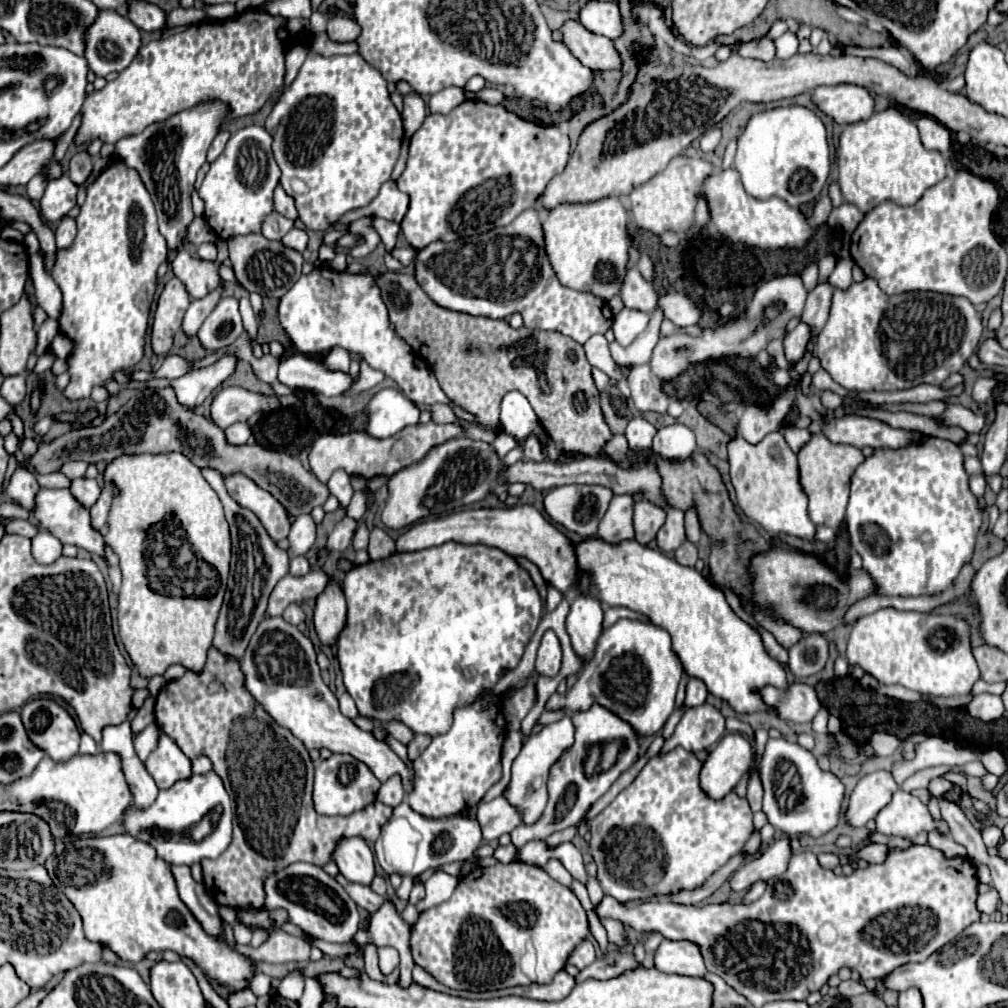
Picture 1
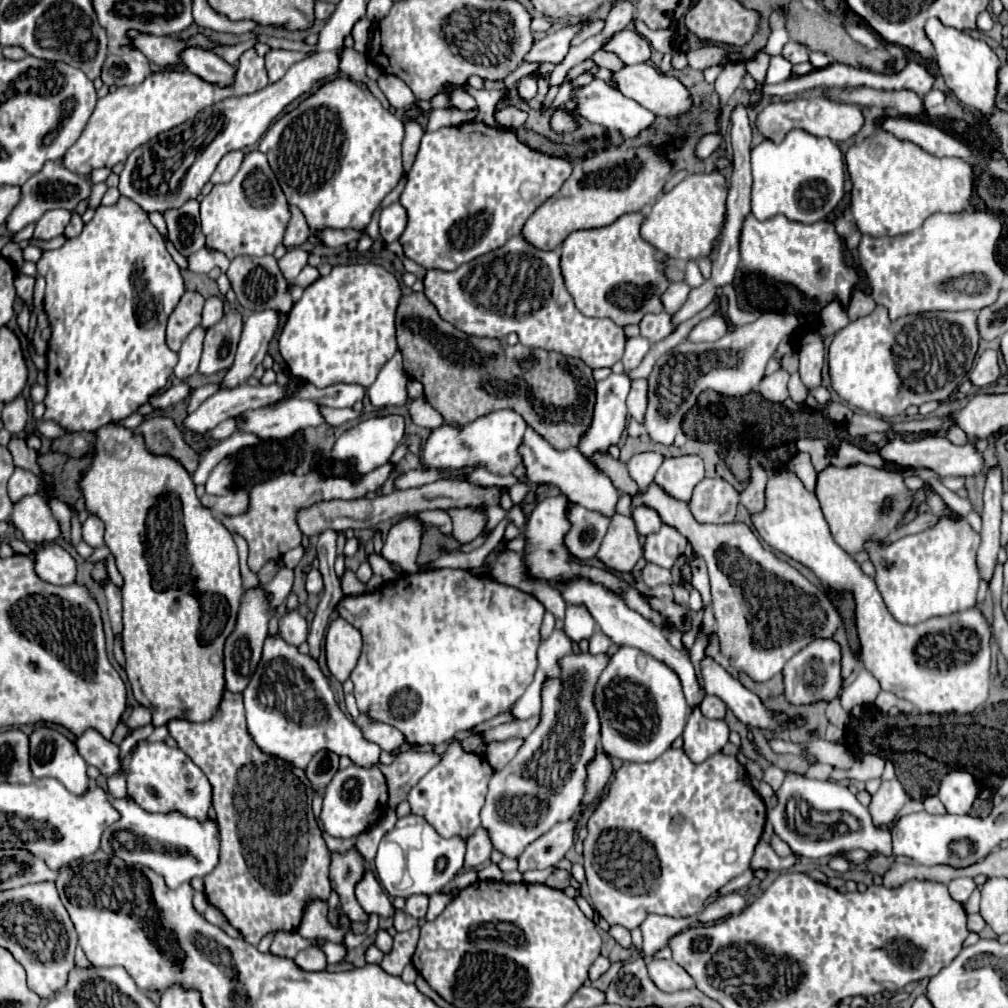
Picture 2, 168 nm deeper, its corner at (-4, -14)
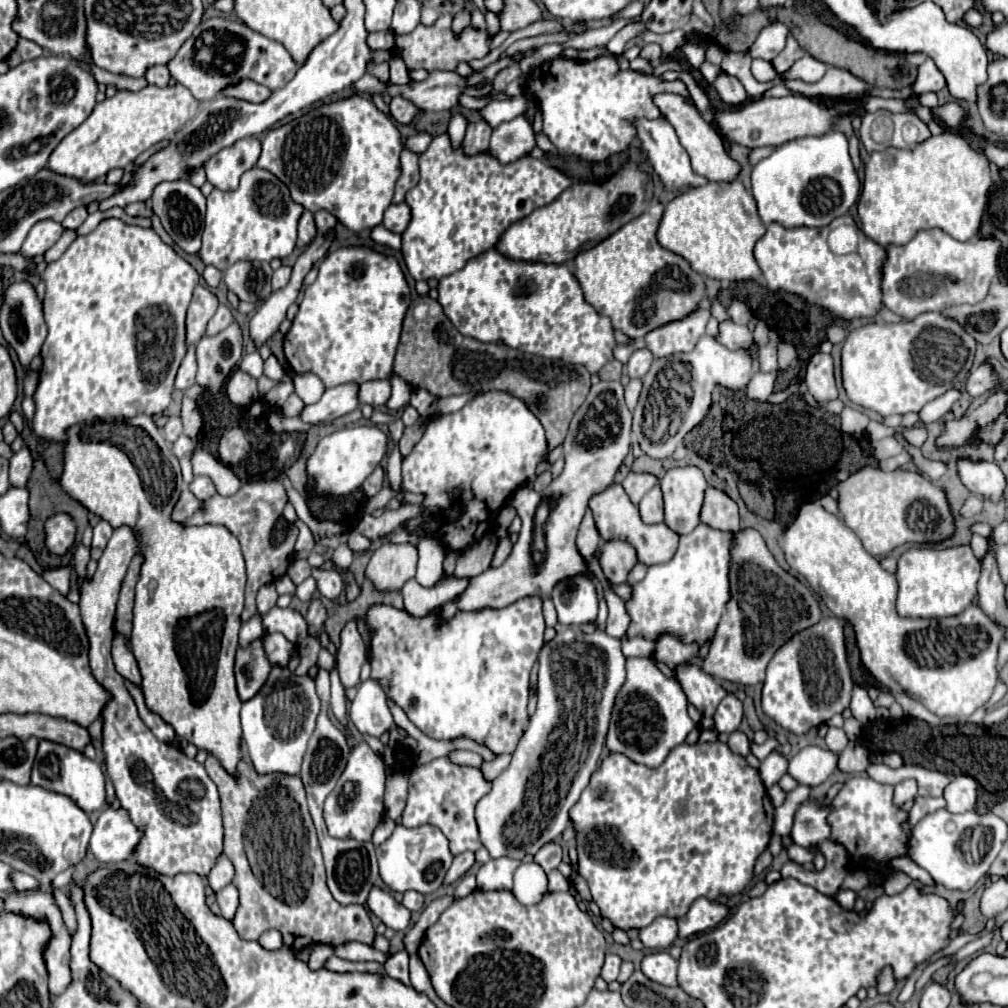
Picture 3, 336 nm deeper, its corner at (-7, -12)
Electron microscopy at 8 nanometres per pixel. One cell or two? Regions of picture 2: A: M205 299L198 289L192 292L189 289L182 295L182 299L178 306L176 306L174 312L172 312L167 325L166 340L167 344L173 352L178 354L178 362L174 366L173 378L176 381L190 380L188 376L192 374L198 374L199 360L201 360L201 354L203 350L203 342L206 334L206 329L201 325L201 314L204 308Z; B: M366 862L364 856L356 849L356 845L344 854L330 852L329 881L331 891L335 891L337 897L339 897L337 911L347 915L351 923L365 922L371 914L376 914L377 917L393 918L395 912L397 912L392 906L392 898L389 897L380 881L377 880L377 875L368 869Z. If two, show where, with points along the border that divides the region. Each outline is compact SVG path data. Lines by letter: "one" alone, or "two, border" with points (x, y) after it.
A: two, border (200, 325), (183, 340), (177, 353)
B: two, border (367, 868), (355, 886), (354, 894), (359, 905), (369, 914)

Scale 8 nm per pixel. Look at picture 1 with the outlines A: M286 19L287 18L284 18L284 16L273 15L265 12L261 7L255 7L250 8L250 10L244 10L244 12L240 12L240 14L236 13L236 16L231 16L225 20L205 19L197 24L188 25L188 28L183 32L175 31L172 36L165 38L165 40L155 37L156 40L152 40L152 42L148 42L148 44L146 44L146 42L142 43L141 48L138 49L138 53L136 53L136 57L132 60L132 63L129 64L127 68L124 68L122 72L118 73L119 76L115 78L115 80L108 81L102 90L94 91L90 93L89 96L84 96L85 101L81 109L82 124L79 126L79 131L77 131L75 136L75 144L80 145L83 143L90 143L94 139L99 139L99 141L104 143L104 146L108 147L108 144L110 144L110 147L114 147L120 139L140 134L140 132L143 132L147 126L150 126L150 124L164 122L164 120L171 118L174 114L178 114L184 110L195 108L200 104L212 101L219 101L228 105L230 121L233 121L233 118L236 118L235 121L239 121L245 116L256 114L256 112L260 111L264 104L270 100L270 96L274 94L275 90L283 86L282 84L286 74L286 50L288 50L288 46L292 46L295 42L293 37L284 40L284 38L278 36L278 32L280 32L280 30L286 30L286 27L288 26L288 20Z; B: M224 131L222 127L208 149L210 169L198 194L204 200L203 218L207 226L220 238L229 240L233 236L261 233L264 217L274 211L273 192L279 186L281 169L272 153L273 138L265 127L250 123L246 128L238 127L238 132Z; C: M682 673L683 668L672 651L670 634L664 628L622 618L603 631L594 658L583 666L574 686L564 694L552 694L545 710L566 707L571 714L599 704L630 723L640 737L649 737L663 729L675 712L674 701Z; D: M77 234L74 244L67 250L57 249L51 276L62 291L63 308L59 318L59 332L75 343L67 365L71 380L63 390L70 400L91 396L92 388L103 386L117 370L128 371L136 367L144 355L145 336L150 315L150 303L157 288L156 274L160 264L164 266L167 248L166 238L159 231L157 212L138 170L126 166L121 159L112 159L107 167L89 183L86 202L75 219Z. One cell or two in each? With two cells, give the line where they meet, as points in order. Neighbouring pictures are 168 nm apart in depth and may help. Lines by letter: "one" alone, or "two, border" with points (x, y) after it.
A: one
B: two, border (232, 131), (224, 148), (210, 163)
C: one
D: one

